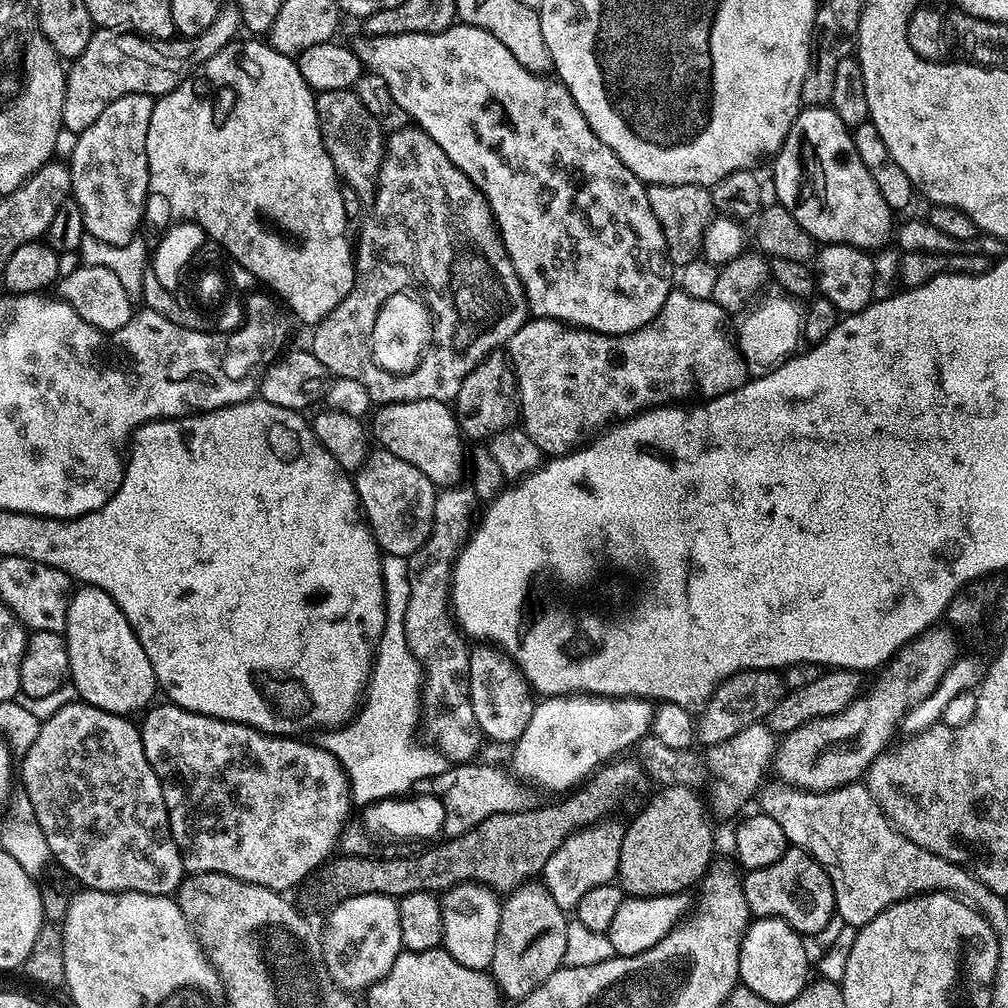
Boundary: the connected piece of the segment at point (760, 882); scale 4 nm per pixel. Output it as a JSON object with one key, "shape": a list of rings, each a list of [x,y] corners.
{"shape":[[[790,846],[782,858],[778,858],[778,862],[762,866],[762,870],[745,871],[742,879],[746,906],[753,917],[774,916],[808,938],[834,920],[836,899],[832,877],[826,874],[824,867],[805,848]]]}

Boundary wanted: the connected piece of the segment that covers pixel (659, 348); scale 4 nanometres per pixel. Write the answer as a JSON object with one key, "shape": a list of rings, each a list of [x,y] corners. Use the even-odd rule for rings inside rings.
{"shape":[[[674,290],[668,295],[666,302],[662,306],[662,310],[658,310],[658,314],[652,319],[651,324],[642,326],[633,332],[627,332],[621,336],[607,336],[601,332],[590,332],[587,328],[565,326],[561,324],[559,320],[529,318],[525,320],[520,329],[508,339],[506,351],[510,357],[512,370],[516,374],[518,416],[522,421],[522,427],[524,431],[527,432],[528,437],[539,446],[541,453],[547,454],[552,458],[565,456],[568,452],[576,451],[577,448],[585,443],[586,437],[584,437],[584,435],[586,435],[587,432],[592,432],[591,434],[600,434],[613,422],[630,420],[634,416],[639,416],[641,412],[647,409],[662,408],[671,405],[673,402],[691,401],[688,399],[690,399],[695,392],[704,400],[713,400],[716,396],[738,390],[750,378],[746,362],[742,358],[739,348],[736,347],[735,339],[730,335],[729,313],[723,312],[712,299],[703,300],[702,298],[694,298],[681,290]]]}

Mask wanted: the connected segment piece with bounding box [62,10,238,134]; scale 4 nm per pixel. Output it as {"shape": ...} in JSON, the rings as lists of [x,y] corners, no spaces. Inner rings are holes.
{"shape":[[[228,10],[221,11],[220,16],[214,18],[214,22],[205,32],[187,41],[188,48],[161,46],[143,35],[133,34],[128,30],[96,28],[92,33],[90,42],[86,42],[86,50],[82,50],[82,54],[71,61],[66,72],[68,81],[62,102],[63,127],[67,131],[69,128],[72,134],[84,132],[86,126],[90,126],[90,122],[94,122],[94,118],[98,118],[98,114],[102,114],[102,110],[106,110],[106,106],[110,106],[110,102],[118,102],[118,98],[123,96],[130,94],[146,94],[153,98],[165,96],[170,90],[177,88],[184,81],[185,76],[193,71],[194,63],[192,64],[192,60],[196,60],[195,62],[206,61],[219,48],[225,48],[227,44],[233,43],[234,37],[237,35],[237,33],[235,34],[236,28],[238,29],[237,13],[232,10],[229,10],[229,12]]]}

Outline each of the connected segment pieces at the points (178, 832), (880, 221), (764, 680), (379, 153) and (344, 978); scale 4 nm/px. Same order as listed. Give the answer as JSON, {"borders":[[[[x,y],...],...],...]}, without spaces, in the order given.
{"borders":[[[[171,702],[163,703],[160,705],[157,703],[143,713],[144,724],[139,725],[139,730],[142,746],[146,750],[146,758],[154,770],[154,774],[158,774],[158,782],[162,786],[162,798],[166,802],[168,811],[168,825],[180,851],[185,873],[217,872],[226,874],[230,878],[238,878],[242,882],[266,886],[270,890],[284,894],[287,893],[287,888],[294,887],[296,883],[297,887],[301,882],[307,880],[321,864],[325,863],[337,851],[340,835],[350,820],[348,811],[353,811],[354,808],[352,789],[348,786],[348,776],[344,773],[344,767],[319,743],[303,744],[305,741],[300,738],[270,736],[266,732],[259,732],[257,728],[249,728],[247,724],[235,724],[229,720],[203,716],[197,712],[188,712]]],[[[804,106],[786,134],[784,146],[774,157],[776,163],[776,196],[775,199],[784,205],[786,210],[798,218],[798,226],[811,234],[812,239],[825,244],[849,244],[855,248],[873,250],[880,248],[894,236],[892,216],[894,209],[882,198],[874,178],[870,178],[870,170],[858,158],[858,150],[852,141],[848,125],[838,118],[831,106]]],[[[746,668],[728,676],[714,690],[711,698],[704,703],[696,721],[696,738],[704,746],[718,742],[726,742],[726,738],[734,738],[738,730],[746,730],[746,726],[759,724],[778,706],[778,702],[786,691],[785,677],[779,671],[770,668]]],[[[326,90],[316,96],[316,113],[322,142],[330,162],[334,162],[336,175],[345,185],[356,191],[356,196],[364,202],[376,197],[376,175],[384,157],[385,133],[380,133],[376,116],[355,96],[352,90]]],[[[362,894],[357,899],[335,905],[327,916],[320,948],[324,951],[324,964],[330,979],[345,990],[366,990],[388,973],[393,959],[402,951],[398,910],[393,901],[382,894]]]]}

